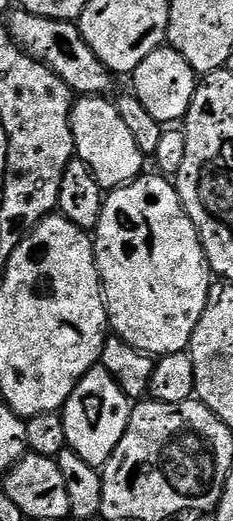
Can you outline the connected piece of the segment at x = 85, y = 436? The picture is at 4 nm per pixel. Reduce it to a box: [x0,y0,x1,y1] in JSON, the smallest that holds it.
[61,366,132,469]

